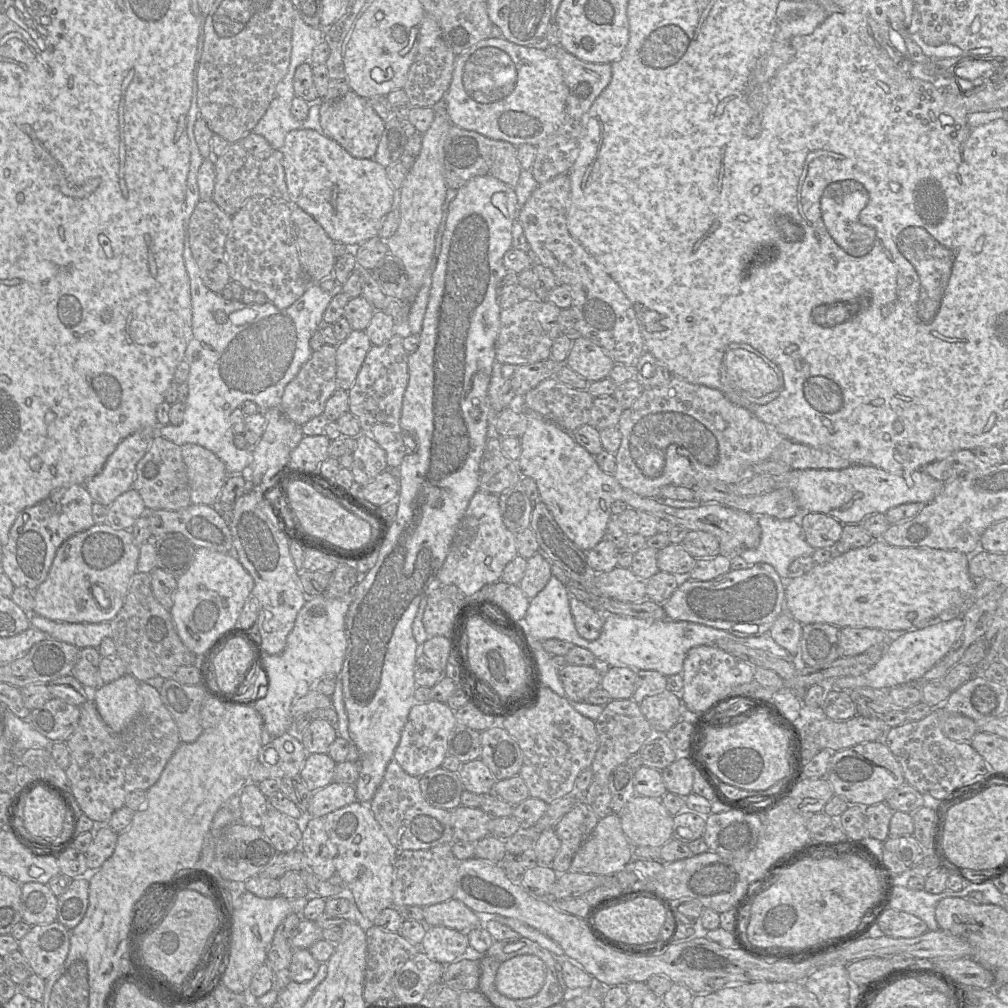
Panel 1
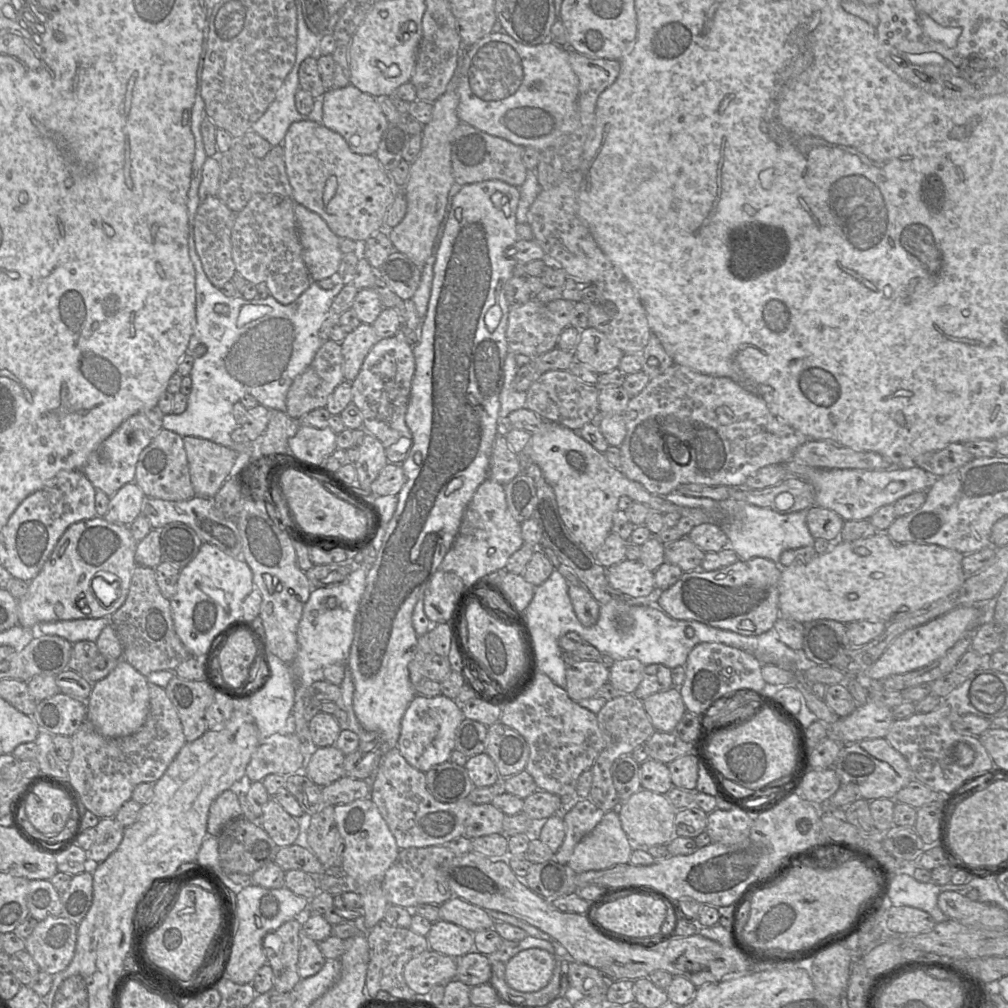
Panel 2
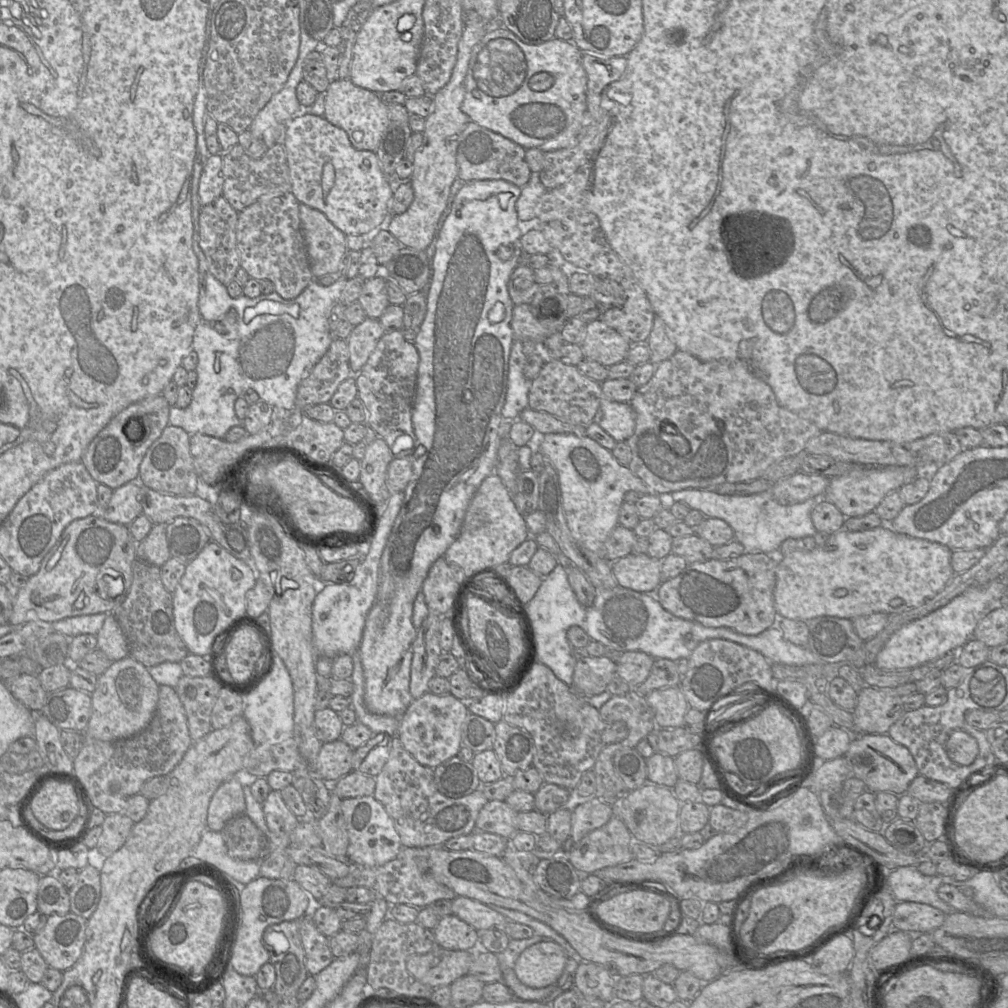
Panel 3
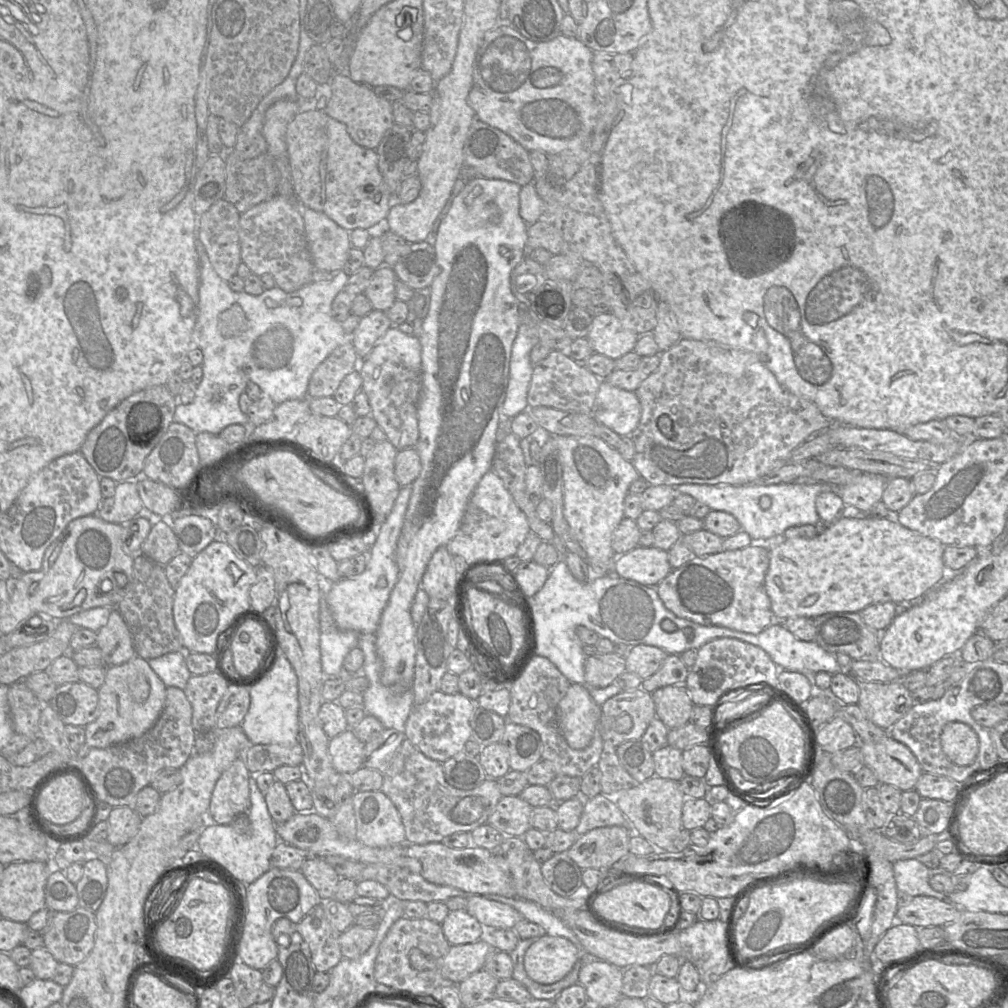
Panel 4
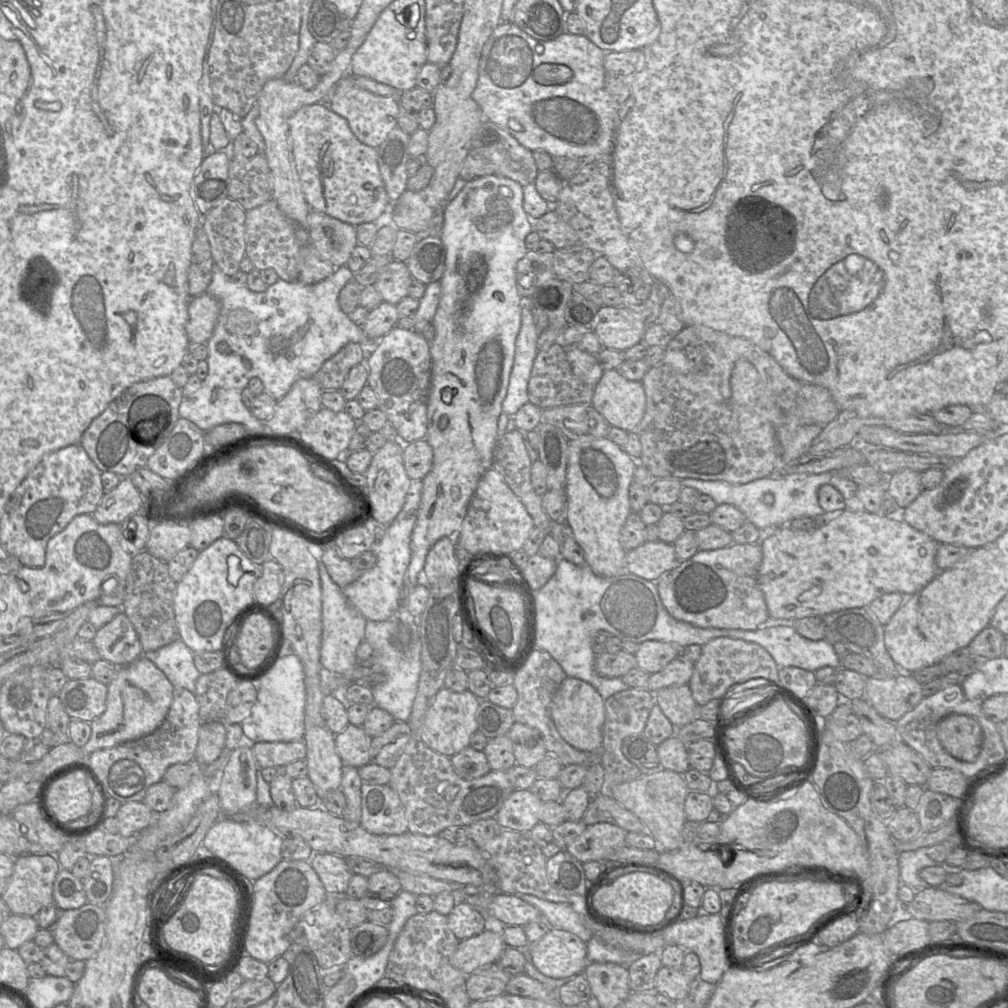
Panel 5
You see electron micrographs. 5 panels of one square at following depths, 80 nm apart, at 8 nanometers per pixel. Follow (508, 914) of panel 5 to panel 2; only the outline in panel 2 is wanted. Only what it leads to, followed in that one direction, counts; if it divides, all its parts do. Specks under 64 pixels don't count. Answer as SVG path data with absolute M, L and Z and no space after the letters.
M454 896L439 906L439 919L461 926L471 933L494 930L495 924L484 909Z

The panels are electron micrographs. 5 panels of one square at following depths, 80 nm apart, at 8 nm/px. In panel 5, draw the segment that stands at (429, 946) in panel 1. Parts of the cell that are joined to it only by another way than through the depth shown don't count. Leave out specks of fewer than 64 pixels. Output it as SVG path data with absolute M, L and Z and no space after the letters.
M460 902L447 916L448 925L459 941L485 931L485 916L465 902Z

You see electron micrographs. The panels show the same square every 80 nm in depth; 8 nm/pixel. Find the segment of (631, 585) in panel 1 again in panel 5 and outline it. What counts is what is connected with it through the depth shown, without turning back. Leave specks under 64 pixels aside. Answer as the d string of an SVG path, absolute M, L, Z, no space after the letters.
M660 540L646 541L626 554L627 571L654 582L678 564L674 544Z

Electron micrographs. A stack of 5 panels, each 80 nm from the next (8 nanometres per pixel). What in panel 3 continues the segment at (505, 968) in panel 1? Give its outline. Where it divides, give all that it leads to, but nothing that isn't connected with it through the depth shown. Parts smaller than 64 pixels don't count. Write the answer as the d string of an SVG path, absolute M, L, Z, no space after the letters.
M552 939L526 948L518 957L514 971L518 980L530 988L544 988L557 983L570 955Z

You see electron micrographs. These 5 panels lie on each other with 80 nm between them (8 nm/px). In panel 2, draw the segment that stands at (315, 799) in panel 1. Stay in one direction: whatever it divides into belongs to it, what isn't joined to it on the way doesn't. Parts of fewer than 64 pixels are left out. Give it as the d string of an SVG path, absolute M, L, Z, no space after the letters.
M343 776L322 788L324 806L348 804L357 799L369 797L371 780Z

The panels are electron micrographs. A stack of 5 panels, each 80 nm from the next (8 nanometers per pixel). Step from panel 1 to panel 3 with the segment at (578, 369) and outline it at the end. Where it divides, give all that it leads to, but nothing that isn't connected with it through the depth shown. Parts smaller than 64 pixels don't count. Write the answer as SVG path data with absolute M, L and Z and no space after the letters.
M599 319L587 324L586 336L580 344L584 360L610 367L625 360L631 342Z

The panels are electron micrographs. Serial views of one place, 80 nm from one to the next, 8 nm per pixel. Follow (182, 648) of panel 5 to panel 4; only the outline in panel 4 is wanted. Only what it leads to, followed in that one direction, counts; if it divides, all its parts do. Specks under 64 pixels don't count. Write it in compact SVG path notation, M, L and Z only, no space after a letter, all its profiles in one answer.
M171 652L147 661L167 687L184 690L192 676L185 658L185 652Z

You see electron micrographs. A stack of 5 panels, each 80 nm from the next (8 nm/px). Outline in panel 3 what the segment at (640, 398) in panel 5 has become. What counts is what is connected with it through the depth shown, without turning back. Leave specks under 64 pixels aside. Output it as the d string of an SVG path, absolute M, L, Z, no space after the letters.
M602 397L600 409L602 418L598 424L616 442L625 441L633 434L635 413L629 403L615 402Z

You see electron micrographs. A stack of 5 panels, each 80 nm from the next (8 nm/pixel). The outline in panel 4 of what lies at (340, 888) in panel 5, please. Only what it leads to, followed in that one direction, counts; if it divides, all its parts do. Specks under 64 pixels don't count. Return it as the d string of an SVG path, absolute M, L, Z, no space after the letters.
M308 856L300 871L317 891L321 900L331 900L336 892L340 876L323 858Z

